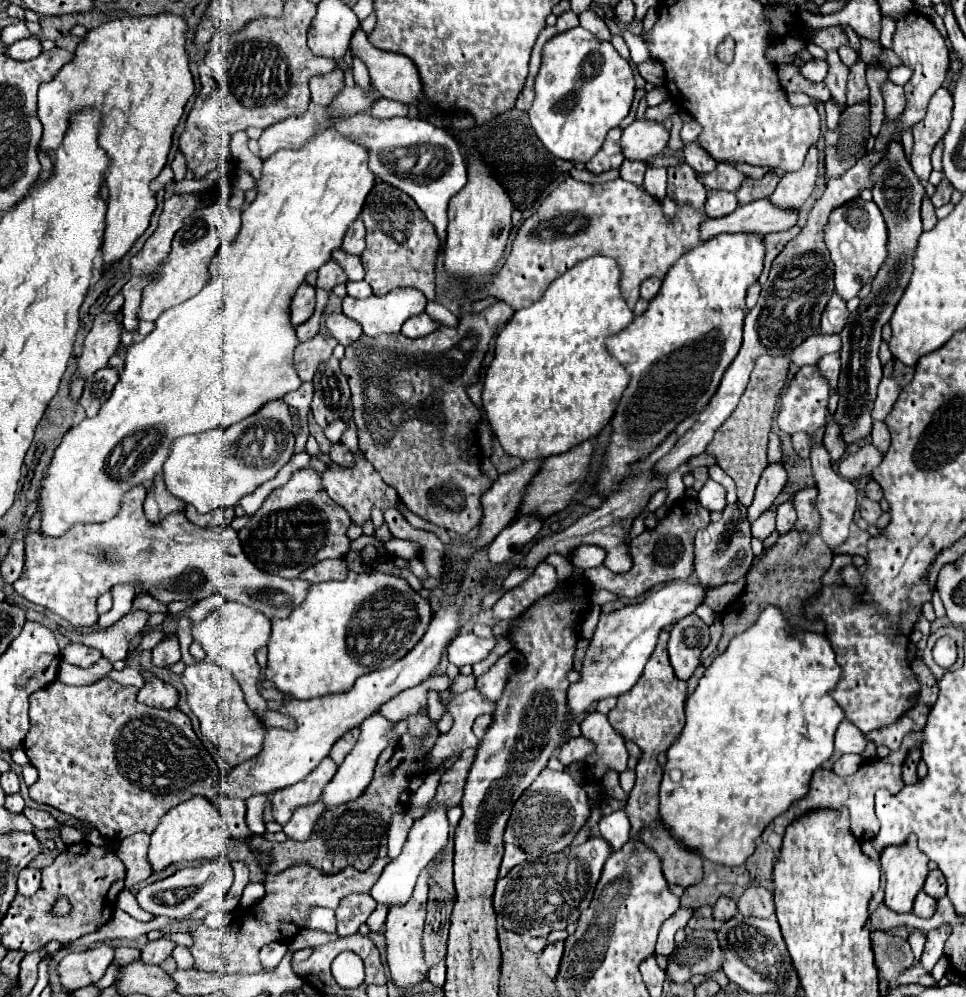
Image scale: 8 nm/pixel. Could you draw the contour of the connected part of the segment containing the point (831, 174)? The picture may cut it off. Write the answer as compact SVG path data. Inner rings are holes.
M856 104L842 112L840 122L834 130L824 130L826 148L824 148L824 164L826 164L826 180L842 176L848 168L856 164L866 154L870 106Z

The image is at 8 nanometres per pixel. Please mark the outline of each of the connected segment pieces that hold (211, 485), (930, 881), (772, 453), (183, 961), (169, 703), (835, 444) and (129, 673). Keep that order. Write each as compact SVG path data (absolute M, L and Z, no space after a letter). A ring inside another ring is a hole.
M274 400L266 404L262 410L252 414L242 422L244 426L260 426L276 436L276 450L264 458L262 466L246 464L240 452L240 442L232 442L232 428L228 430L210 430L200 434L188 434L176 438L172 444L170 456L164 462L164 482L168 492L182 500L184 504L192 504L200 514L236 506L240 498L252 494L260 484L272 480L278 470L294 456L294 432L292 432L292 416L284 400Z
M932 870L924 882L924 892L932 898L942 898L946 894L946 878L940 870Z
M772 432L772 434L770 434L770 444L768 444L768 464L776 464L780 458L782 458L780 440L778 440L778 436Z
M178 945L178 951L173 951L172 957L175 959L178 969L190 970L193 967L194 959L190 951L184 950L185 948L183 945Z
M144 672L144 676L148 678L148 684L144 688L140 688L138 692L138 700L142 704L148 704L152 708L176 708L178 702L178 690L166 682L162 682L160 678Z
M834 420L828 422L826 426L826 432L824 432L824 446L828 448L830 456L832 456L832 462L838 462L846 450L846 444L840 436L840 426L836 426Z
M126 666L126 668L120 670L120 672L112 670L112 672L110 672L110 678L116 680L116 682L120 682L120 684L132 684L132 686L136 686L136 688L140 688L140 686L146 682L144 676L142 676L136 668L132 668L132 666Z

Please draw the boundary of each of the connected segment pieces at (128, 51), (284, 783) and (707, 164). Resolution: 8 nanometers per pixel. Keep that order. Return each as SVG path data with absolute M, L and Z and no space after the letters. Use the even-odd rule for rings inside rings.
M174 14L160 16L142 16L142 18L122 18L102 24L96 30L90 30L86 38L74 52L74 60L66 64L54 80L44 82L38 90L38 118L42 122L44 134L40 142L40 150L50 154L56 152L66 130L70 126L70 118L76 112L86 108L98 110L102 114L102 126L98 132L100 148L112 160L106 170L106 186L108 186L108 212L106 212L106 234L102 242L102 260L104 268L118 262L132 244L144 234L150 224L150 216L156 208L156 196L150 190L150 182L160 174L166 166L168 152L172 146L172 132L184 114L184 106L188 98L194 94L194 78L188 68L186 54L186 22Z
M452 604L442 606L436 612L428 632L422 636L420 644L416 644L416 648L412 648L412 652L408 652L404 658L400 658L396 664L392 664L386 670L376 670L376 672L360 676L348 692L328 694L328 696L320 696L320 698L312 698L312 700L288 698L288 702L284 706L280 706L280 712L296 718L298 730L286 732L282 728L268 728L262 752L256 758L234 766L224 776L222 794L228 798L248 800L250 796L270 794L270 792L288 788L288 786L300 782L302 778L306 778L322 762L322 758L328 756L330 748L334 746L334 742L338 738L342 738L348 730L360 726L364 722L364 718L378 712L378 708L384 702L388 702L392 696L400 694L406 688L420 684L422 680L426 680L430 676L430 672L438 666L440 656L446 650L446 644L454 638L458 624L460 624L460 616L462 614L456 606L452 606Z
M690 142L684 146L684 158L700 174L712 172L718 164L716 160L712 160L712 156L708 156L708 152L704 152L704 148L700 148L698 142Z

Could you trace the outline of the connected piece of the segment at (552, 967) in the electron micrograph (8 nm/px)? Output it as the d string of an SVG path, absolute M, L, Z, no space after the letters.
M554 942L554 944L548 944L546 950L540 954L538 962L542 966L542 970L552 978L556 980L556 972L560 970L560 956L564 954L564 942Z

